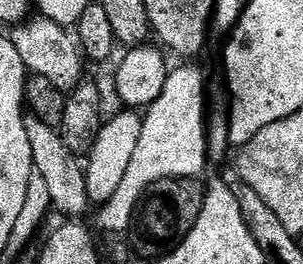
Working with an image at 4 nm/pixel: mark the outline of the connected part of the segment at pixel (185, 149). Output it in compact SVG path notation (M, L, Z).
M184 66L182 68L178 68L176 70L171 69L167 73L167 80L164 84L163 93L160 94L159 98L157 98L156 102L154 102L150 107L145 111L143 115L143 122L140 134L140 141L136 144L136 151L132 154L131 165L128 166L127 173L124 174L124 179L120 182L120 186L114 189L113 194L103 203L105 204L104 208L100 212L100 224L101 226L108 232L112 234L120 234L123 232L127 233L130 228L131 218L134 216L135 210L138 208L141 203L142 197L149 191L149 188L153 184L157 184L161 180L168 179L195 179L199 177L202 173L200 173L205 164L208 164L208 149L206 147L206 109L204 110L204 106L206 104L206 80L204 78L203 72L192 66Z

